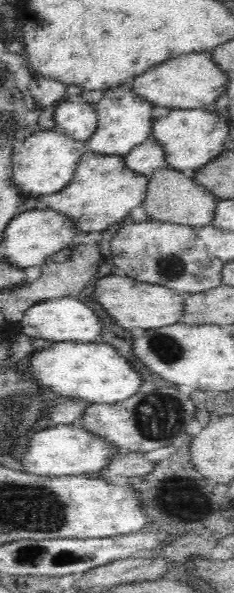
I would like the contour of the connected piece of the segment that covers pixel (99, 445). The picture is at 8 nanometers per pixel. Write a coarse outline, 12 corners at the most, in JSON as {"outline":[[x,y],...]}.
{"outline":[[86,427],[38,431],[23,471],[54,477],[100,473],[122,452]]}

